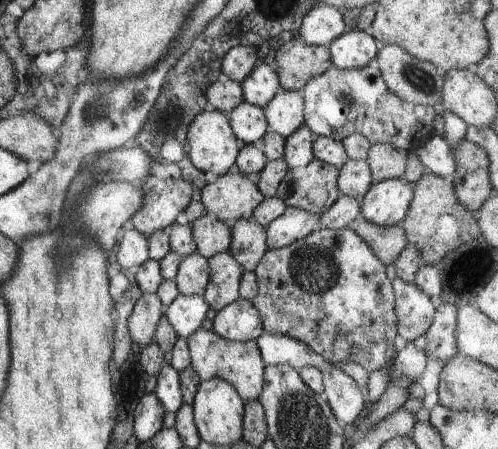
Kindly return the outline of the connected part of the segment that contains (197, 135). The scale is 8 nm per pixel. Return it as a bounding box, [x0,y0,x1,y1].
[187,111,244,177]

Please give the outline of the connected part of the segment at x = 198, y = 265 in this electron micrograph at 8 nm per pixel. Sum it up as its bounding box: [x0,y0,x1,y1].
[175,252,209,296]

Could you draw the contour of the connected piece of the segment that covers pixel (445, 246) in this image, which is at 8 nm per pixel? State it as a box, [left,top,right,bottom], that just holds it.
[403,172,480,265]

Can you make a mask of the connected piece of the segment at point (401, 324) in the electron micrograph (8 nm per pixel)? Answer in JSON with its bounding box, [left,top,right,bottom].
[391,278,436,343]

